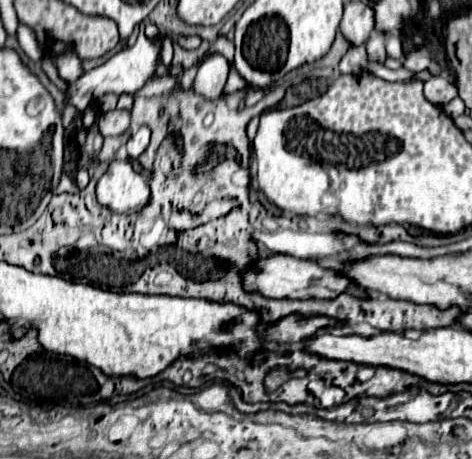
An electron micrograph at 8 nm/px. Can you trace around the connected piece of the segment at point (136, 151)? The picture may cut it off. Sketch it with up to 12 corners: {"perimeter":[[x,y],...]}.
{"perimeter":[[138,127],[126,143],[128,157],[140,157],[148,147],[148,127]]}

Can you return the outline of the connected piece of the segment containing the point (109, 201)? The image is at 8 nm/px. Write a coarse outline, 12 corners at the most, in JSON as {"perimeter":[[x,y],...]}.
{"perimeter":[[114,159],[96,197],[114,213],[148,203],[150,189],[128,159]]}

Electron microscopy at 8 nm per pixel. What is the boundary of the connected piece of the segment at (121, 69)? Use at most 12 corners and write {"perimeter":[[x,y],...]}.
{"perimeter":[[140,37],[70,83],[84,111],[106,93],[134,95],[156,77],[162,39]]}

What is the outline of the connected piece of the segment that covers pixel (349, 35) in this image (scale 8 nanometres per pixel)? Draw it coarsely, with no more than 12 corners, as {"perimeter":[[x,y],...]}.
{"perimeter":[[360,1],[344,5],[342,35],[352,45],[368,41],[374,11]]}

